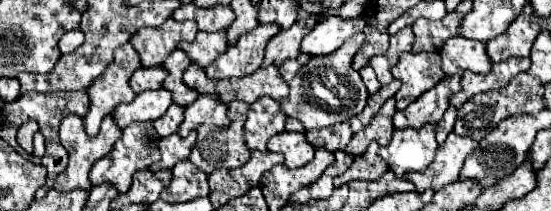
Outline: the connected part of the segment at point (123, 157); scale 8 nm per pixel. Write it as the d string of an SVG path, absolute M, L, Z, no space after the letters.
M143 121L143 123L131 123L129 127L123 129L123 137L113 145L111 153L109 153L107 157L99 159L99 161L93 165L93 169L91 169L91 173L89 173L91 183L93 183L93 185L101 185L101 183L105 183L105 181L111 181L111 183L119 189L119 193L129 191L135 171L147 169L147 167L151 167L153 163L159 161L161 155L159 155L157 143L159 143L159 135L155 133L153 123L145 123L145 121Z

